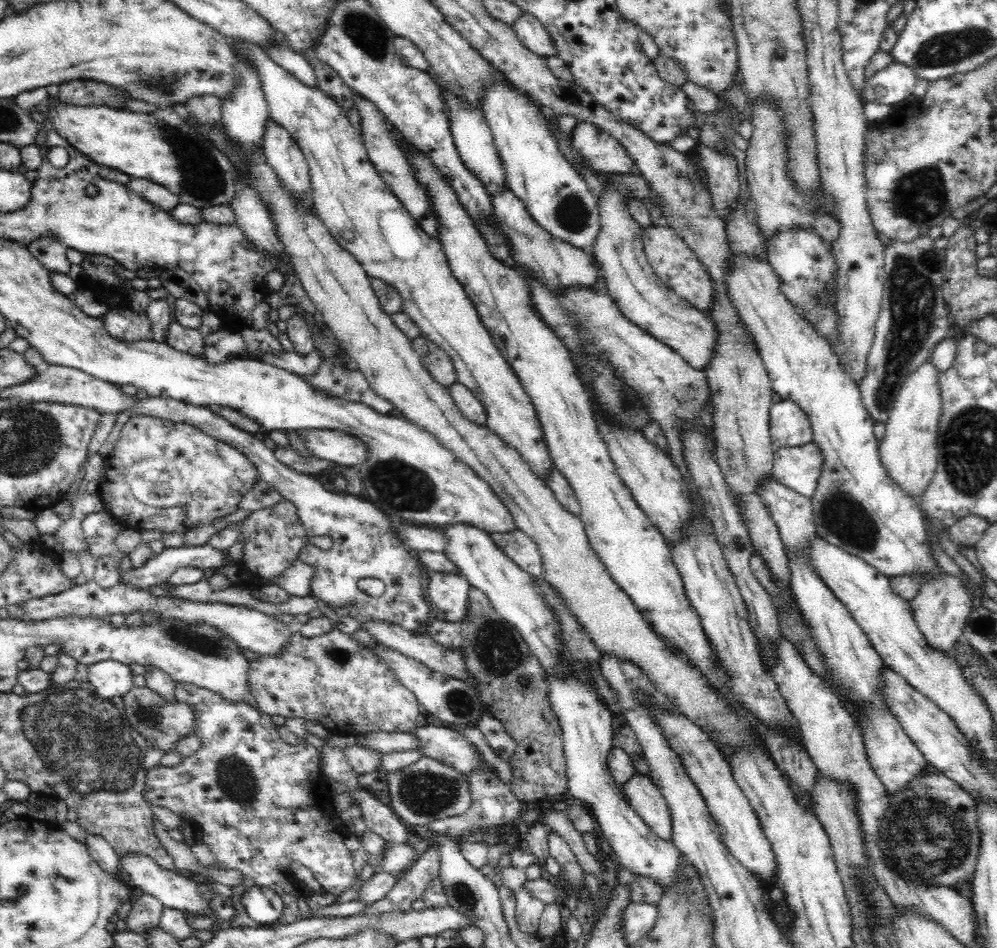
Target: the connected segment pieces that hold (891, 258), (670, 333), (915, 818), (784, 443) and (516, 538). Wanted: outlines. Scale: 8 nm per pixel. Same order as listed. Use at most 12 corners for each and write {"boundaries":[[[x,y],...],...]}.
{"boundaries":[[[885,246],[885,281],[858,386],[886,424],[906,378],[956,329],[945,249]],[[612,183],[591,250],[630,322],[703,370],[718,337],[708,312],[653,271],[644,228]],[[927,764],[890,795],[879,848],[907,882],[972,882],[973,796]],[[796,402],[770,408],[772,450],[812,442],[810,420]],[[520,529],[491,533],[524,572],[541,579],[537,544]]]}

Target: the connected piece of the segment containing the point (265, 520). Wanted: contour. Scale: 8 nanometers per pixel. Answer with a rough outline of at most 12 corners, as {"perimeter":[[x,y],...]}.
{"perimeter":[[284,499],[237,526],[239,565],[274,584],[308,540]]}

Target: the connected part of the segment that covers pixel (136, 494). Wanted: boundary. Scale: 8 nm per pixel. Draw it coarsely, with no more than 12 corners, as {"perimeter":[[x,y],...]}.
{"perimeter":[[134,416],[98,496],[128,530],[186,534],[260,480],[239,449]]}

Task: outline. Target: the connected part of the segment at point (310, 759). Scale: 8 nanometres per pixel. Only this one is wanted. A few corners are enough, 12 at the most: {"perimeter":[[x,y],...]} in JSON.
{"perimeter":[[193,684],[200,748],[148,769],[144,800],[190,818],[242,896],[302,918],[292,862],[355,884],[310,743]]}

